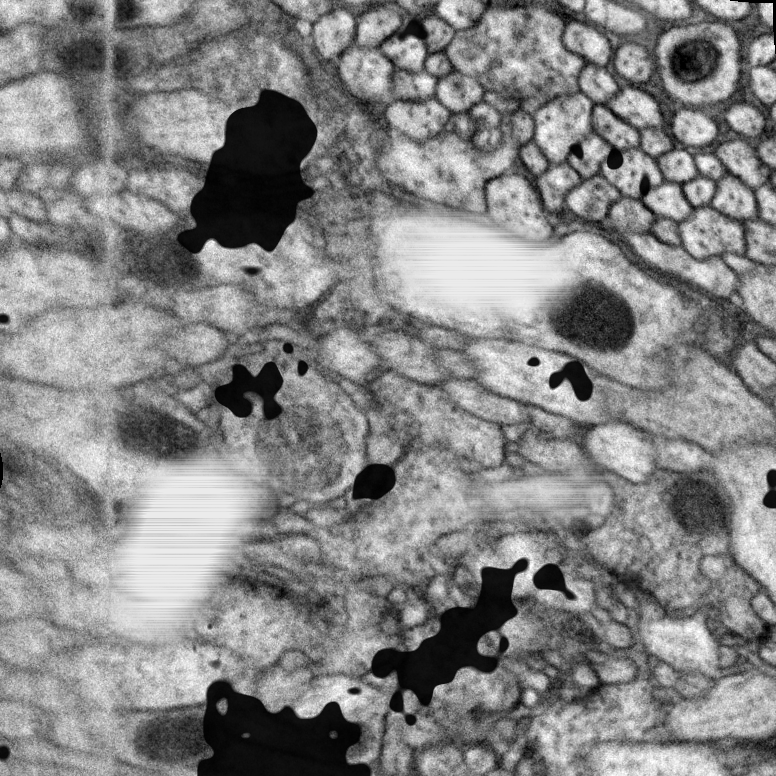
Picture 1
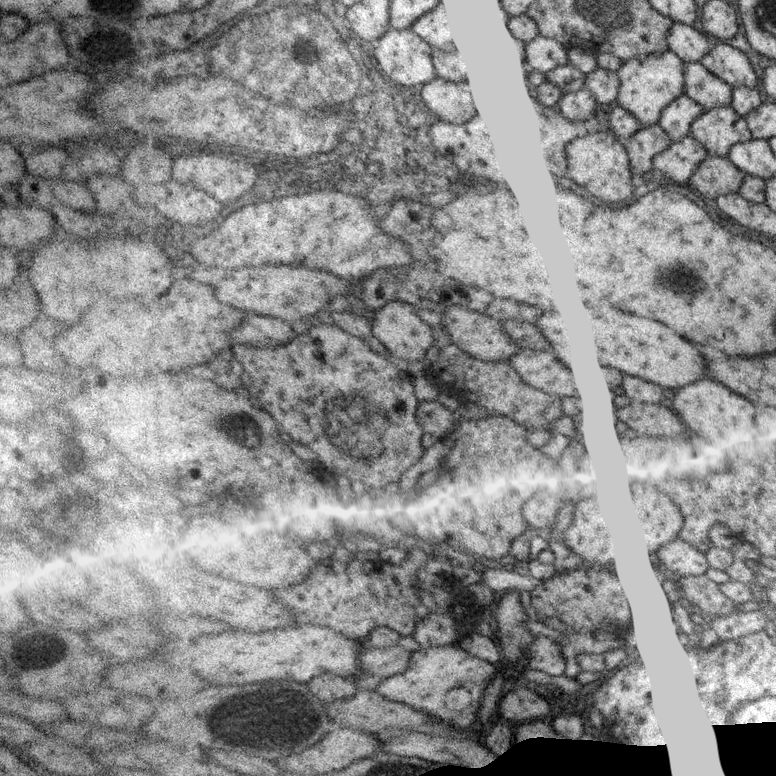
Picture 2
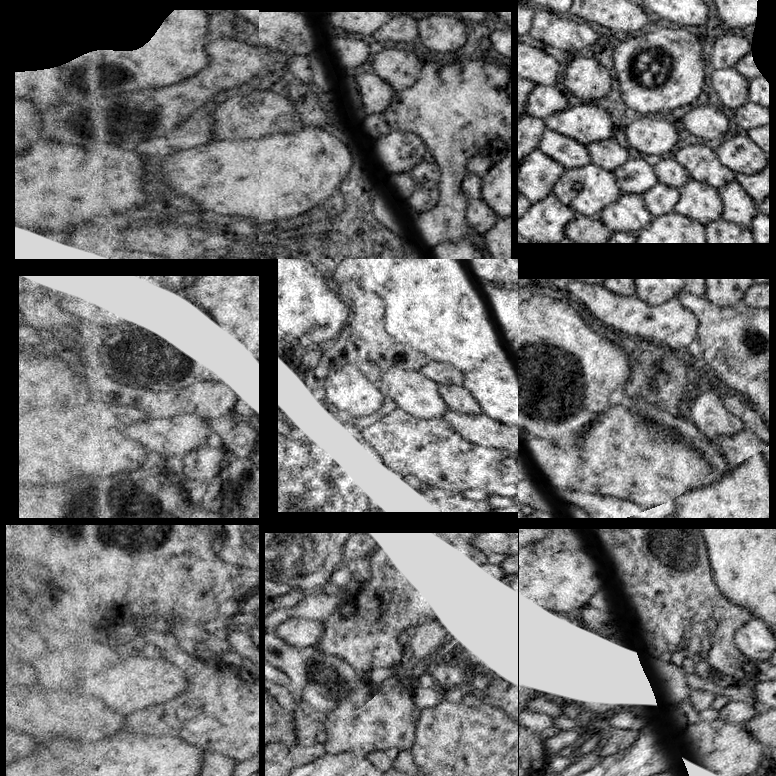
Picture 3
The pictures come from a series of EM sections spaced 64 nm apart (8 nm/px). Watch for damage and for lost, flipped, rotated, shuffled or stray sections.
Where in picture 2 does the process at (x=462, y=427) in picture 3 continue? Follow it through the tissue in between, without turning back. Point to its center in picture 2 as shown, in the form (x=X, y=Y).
(x=542, y=369)

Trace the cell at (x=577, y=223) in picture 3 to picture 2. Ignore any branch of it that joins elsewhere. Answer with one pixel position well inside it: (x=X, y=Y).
(x=715, y=178)

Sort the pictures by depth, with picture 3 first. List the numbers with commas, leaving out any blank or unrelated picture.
3, 1, 2

